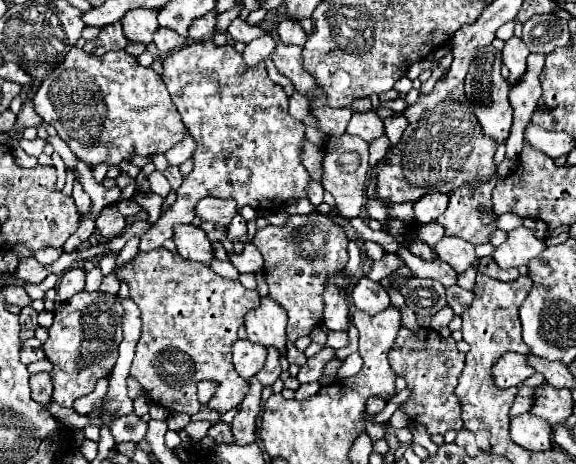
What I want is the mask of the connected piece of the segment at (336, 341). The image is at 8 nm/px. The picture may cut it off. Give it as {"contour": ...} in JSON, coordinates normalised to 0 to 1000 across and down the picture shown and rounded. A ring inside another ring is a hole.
{"contour":[[[569,716],[569,733],[566,733],[566,746],[587,754],[594,746],[604,741],[604,720],[601,716]]]}

